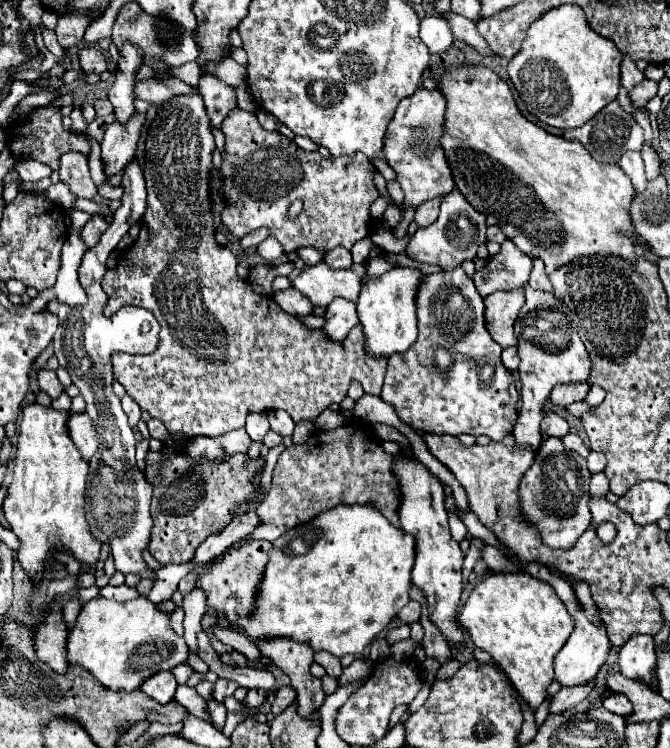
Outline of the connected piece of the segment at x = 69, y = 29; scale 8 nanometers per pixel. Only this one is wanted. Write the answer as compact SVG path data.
M95 12L93 14L63 14L59 16L55 34L59 38L59 44L67 50L73 48L77 42L83 40L83 34L87 30L87 26L93 22Z

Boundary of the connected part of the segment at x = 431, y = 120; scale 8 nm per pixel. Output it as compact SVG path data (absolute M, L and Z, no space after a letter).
M419 86L415 94L403 98L397 106L397 112L387 128L385 136L385 148L383 154L389 162L389 166L397 172L397 180L405 192L405 208L413 206L417 208L421 202L445 196L455 188L451 170L447 166L443 148L439 144L439 138L443 134L443 114L445 114L445 98L441 92L427 90Z

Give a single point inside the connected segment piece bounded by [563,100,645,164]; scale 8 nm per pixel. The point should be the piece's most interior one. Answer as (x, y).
(607, 137)

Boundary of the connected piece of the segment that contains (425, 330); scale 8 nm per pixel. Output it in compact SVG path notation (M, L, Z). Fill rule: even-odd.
M455 268L455 276L445 274L439 276L425 276L421 280L421 288L417 294L417 320L419 320L419 338L409 348L407 354L395 354L388 359L385 384L381 398L395 406L399 418L407 422L417 432L431 432L431 434L471 434L471 436L489 436L491 440L505 438L511 432L511 426L517 420L517 400L519 392L515 388L515 380L511 372L501 364L501 348L493 342L485 328L483 320L483 300L473 284L473 280L463 272L463 268ZM445 350L449 354L449 366L445 370L437 364L437 352Z

